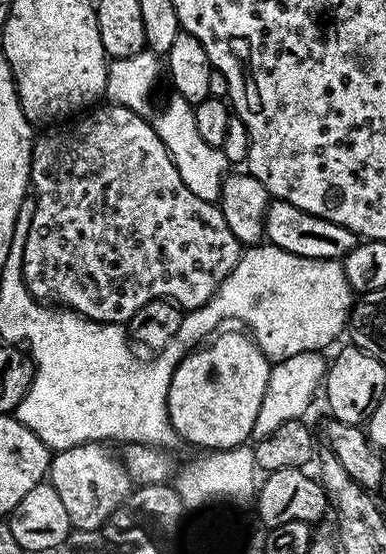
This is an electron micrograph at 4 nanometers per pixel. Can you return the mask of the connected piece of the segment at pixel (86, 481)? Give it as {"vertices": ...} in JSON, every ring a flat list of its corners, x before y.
{"vertices":[[87,441,84,445,74,445,68,449,60,449,51,458,49,483,57,491,57,496,65,502,65,512,69,514,72,530,79,531,84,529,85,532,91,533,102,530,105,519,109,519,109,515,113,515,113,511,117,511,117,507,121,507,121,503,132,491,131,479,122,460,118,456,115,457,110,453,106,444,97,441]]}

